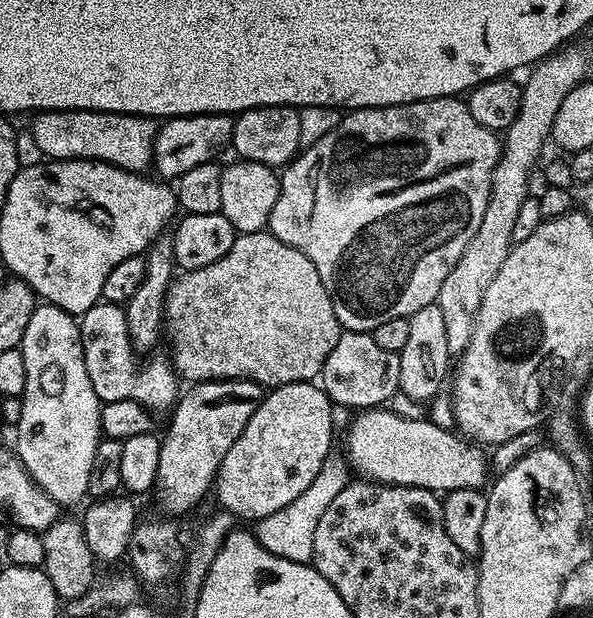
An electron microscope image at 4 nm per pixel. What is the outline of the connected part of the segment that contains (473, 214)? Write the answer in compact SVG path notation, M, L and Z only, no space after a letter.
M462 97L426 98L400 106L366 106L364 110L344 113L331 132L321 136L316 143L306 147L287 163L279 180L277 204L273 204L267 226L270 234L277 236L277 240L297 248L297 252L305 252L305 256L313 260L313 268L317 268L317 276L321 276L321 284L325 284L329 300L333 300L333 312L337 312L340 327L347 332L370 332L385 320L410 318L413 312L432 305L438 299L441 284L445 284L445 276L453 272L453 264L461 260L461 252L465 252L469 240L473 240L473 232L477 232L481 224L481 216L485 216L485 204L489 204L491 181L499 157L500 135L489 128L481 128L481 124L473 120Z

